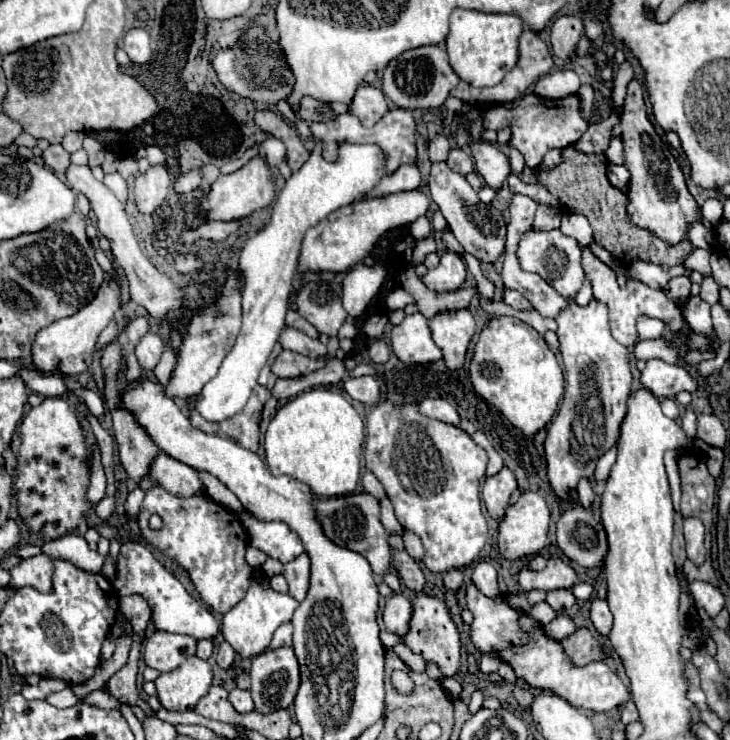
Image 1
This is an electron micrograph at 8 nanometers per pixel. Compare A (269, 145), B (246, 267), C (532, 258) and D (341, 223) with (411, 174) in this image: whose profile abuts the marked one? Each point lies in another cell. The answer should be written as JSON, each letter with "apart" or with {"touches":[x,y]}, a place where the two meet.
{"A":"apart","B":{"touches":[377,185]},"C":"apart","D":{"touches":[394,192]}}

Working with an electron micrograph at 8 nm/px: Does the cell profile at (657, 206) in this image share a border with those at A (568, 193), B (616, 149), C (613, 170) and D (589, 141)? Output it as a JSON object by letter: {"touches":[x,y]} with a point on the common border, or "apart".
{"A":{"touches":[647,229]},"B":{"touches":[623,147]},"C":{"touches":[628,178]},"D":{"touches":[615,125]}}

